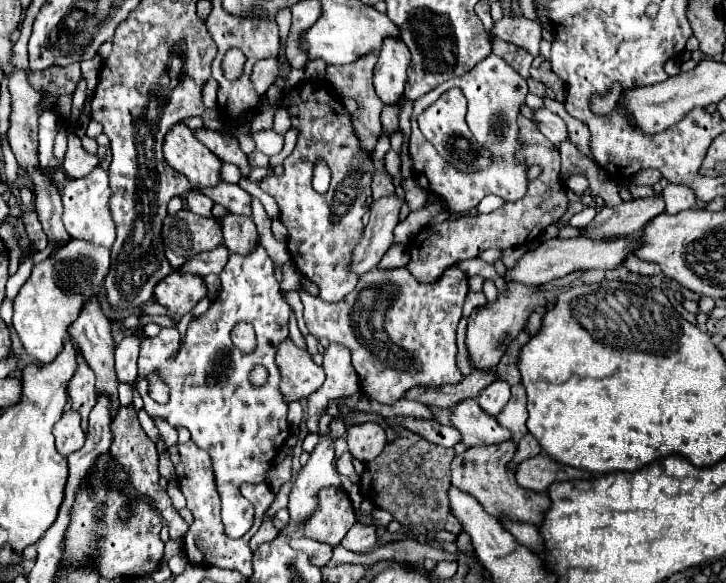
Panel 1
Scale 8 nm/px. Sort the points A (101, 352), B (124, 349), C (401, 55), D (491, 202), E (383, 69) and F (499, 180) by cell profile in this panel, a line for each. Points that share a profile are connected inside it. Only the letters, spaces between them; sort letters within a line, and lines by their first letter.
A
B
C E
D
F

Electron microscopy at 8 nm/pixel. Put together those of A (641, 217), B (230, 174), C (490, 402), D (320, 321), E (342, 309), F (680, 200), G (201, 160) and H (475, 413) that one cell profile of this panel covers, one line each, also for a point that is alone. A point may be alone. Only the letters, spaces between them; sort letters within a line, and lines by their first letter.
A
B
C
D E
F
G
H

